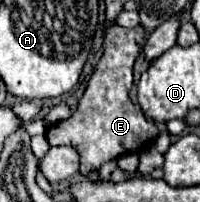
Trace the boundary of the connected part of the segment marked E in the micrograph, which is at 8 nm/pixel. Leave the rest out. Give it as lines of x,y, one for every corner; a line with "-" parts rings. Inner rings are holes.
113,25
105,35
105,51
99,59
83,97
77,103
77,109
69,119
57,121
47,131
49,145
69,145
75,147
81,165
79,173
89,175
97,171
103,163
117,159
125,153
139,153
147,149
159,135
159,129
153,121
149,121
143,111
131,103
129,89
133,85
133,63
141,53
145,43
145,27
137,25
133,29
125,29

